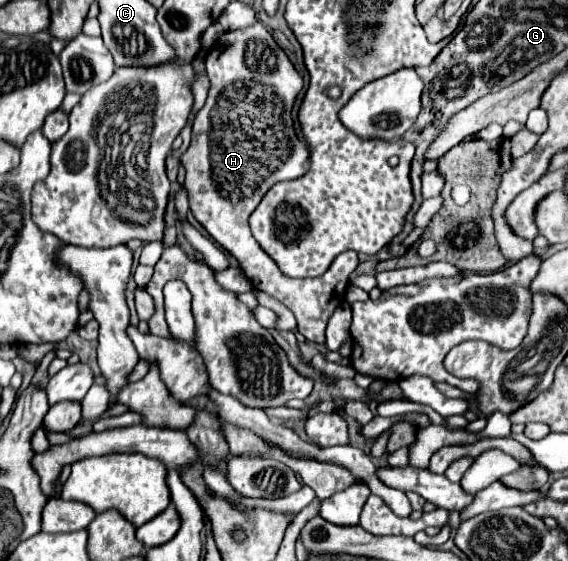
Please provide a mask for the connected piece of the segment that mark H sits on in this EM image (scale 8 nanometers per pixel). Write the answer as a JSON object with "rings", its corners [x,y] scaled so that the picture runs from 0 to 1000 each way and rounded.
{"rings":[[[447,41],[444,48],[419,52],[394,59],[384,77],[366,91],[363,98],[363,127],[370,141],[370,162],[359,191],[345,201],[342,223],[338,223],[338,255],[327,266],[327,273],[317,280],[317,287],[327,298],[327,337],[335,348],[335,376],[342,380],[345,394],[373,419],[373,426],[391,437],[408,458],[419,462],[423,476],[430,480],[430,490],[440,497],[440,504],[493,540],[500,540],[525,572],[525,594],[532,594],[542,608],[570,611],[570,586],[592,547],[606,537],[609,512],[616,504],[616,490],[630,476],[630,451],[627,447],[606,447],[599,451],[581,480],[563,494],[546,497],[514,497],[493,483],[493,476],[475,462],[465,458],[465,444],[451,440],[451,426],[444,422],[437,387],[454,369],[458,355],[465,351],[465,340],[472,340],[489,323],[521,319],[539,308],[539,287],[546,280],[546,269],[535,251],[528,251],[514,226],[514,187],[532,159],[532,137],[504,102],[504,94],[486,80],[479,62],[461,41]]]}

